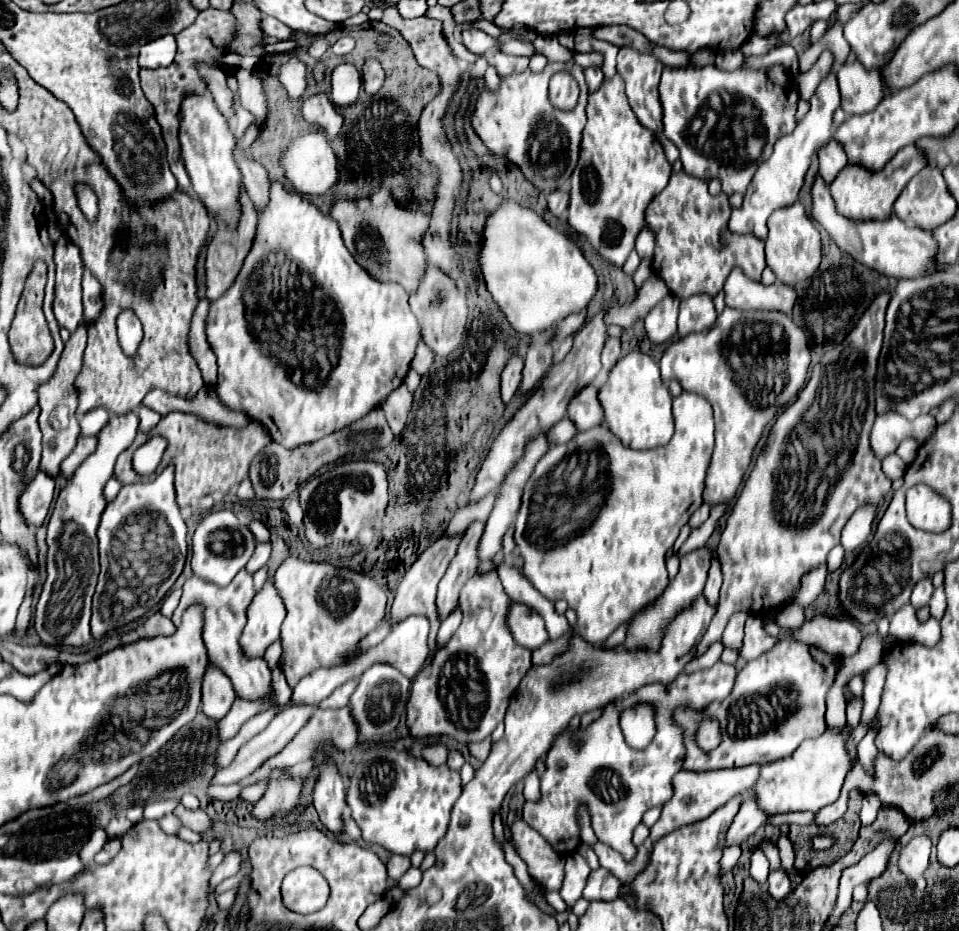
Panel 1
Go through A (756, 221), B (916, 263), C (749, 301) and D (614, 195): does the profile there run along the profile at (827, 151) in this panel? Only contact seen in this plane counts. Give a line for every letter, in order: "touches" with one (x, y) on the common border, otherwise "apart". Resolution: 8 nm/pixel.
A: touches (822, 144)
B: touches (822, 178)
C: apart
D: apart

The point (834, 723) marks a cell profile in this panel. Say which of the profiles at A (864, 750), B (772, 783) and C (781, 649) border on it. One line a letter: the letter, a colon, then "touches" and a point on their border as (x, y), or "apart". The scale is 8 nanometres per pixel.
A: apart
B: touches (836, 729)
C: touches (825, 704)

